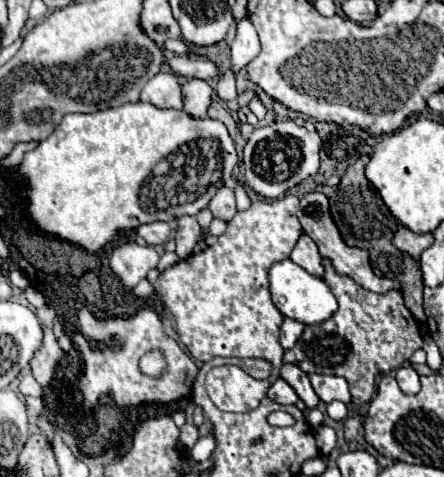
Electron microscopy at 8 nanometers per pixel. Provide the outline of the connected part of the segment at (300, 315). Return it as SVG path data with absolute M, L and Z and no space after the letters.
M291 260L273 264L269 272L269 282L273 304L285 318L299 320L301 324L321 324L323 320L329 320L337 312L337 300L331 294L329 286L323 280L305 272L301 266L297 266Z

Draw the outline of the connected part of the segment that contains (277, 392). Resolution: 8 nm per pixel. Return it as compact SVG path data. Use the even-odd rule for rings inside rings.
M275 380L267 392L267 396L273 400L273 402L279 402L279 404L295 404L299 400L299 396L295 394L295 390L283 380Z

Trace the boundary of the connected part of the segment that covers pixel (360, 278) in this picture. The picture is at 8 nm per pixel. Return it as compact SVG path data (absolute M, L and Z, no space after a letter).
M319 192L305 194L301 198L301 206L299 206L297 216L299 216L299 222L301 222L303 230L307 232L307 236L311 236L311 240L317 244L321 256L327 258L327 260L331 260L335 272L353 278L359 286L363 286L363 288L367 288L371 292L377 292L377 294L385 294L389 290L401 290L397 280L389 280L389 278L377 276L373 272L373 268L369 264L367 250L363 250L363 248L351 248L351 246L343 244L343 236L339 236L339 228L335 228L335 222L333 222L331 212L329 212L329 200L327 200L325 194L319 194Z

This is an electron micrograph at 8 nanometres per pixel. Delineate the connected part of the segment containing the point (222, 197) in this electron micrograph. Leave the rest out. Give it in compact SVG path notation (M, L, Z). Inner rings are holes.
M221 186L221 188L217 190L217 194L211 198L209 210L213 212L215 218L219 218L219 220L223 220L223 222L229 222L229 220L237 214L233 190L227 188L227 186Z

